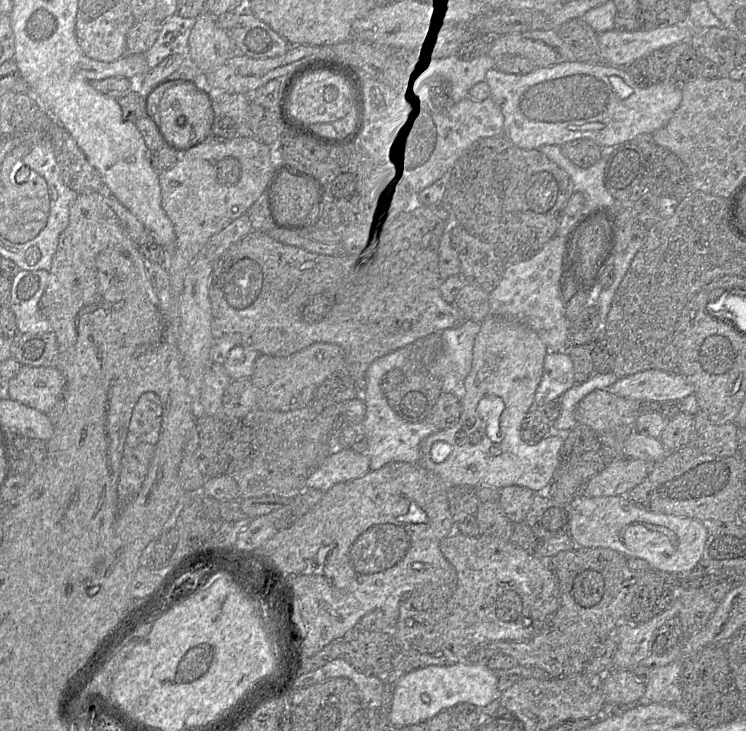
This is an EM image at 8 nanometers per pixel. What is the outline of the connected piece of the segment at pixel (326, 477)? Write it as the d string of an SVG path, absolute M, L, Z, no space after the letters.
M352 448L330 454L306 481L306 488L327 492L333 486L364 476L370 471L370 457Z

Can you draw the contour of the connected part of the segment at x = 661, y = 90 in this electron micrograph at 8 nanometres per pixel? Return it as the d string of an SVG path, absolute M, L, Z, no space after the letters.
M563 62L536 68L526 75L506 74L493 68L486 73L485 82L491 91L490 98L503 114L505 136L525 150L540 150L546 145L562 146L578 139L592 140L602 149L609 149L666 126L682 100L682 84L663 80L649 87L639 86L625 68L606 63Z

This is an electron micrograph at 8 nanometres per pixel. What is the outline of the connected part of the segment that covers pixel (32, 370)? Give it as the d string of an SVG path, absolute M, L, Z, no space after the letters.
M21 366L16 375L5 383L5 396L44 413L56 405L65 388L65 378L56 367Z

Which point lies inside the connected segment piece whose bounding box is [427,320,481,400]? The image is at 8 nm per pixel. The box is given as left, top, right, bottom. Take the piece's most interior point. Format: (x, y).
(452, 368)

